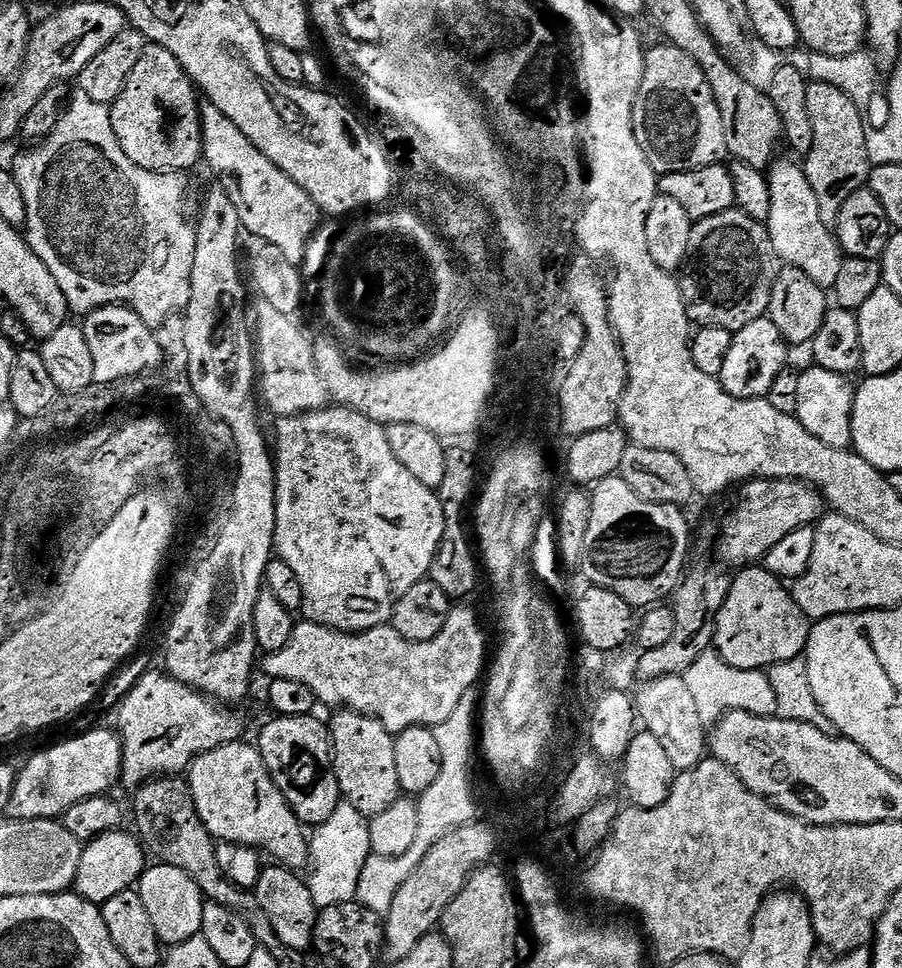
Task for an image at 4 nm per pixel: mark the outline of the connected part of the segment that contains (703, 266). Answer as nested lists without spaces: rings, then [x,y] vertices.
[[[739,208],[693,223],[682,271],[680,293],[696,328],[719,326],[735,334],[742,326],[767,317],[770,294],[782,267],[767,227]]]

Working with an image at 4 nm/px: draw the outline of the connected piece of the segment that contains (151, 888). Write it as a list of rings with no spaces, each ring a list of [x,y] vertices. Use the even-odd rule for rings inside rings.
[[[156,862],[152,868],[145,867],[138,881],[138,891],[146,911],[150,914],[152,925],[158,934],[161,945],[181,944],[190,938],[201,935],[202,910],[206,903],[202,890],[186,870],[178,866]]]

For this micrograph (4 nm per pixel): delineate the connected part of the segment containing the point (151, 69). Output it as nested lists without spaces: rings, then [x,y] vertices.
[[[148,44],[146,50],[142,50],[142,59],[138,66],[130,73],[126,82],[126,90],[118,94],[118,98],[110,106],[112,110],[112,125],[114,134],[126,150],[126,158],[134,162],[134,166],[142,166],[142,170],[151,172],[178,172],[187,173],[187,168],[192,168],[201,163],[204,155],[204,139],[202,138],[202,122],[200,121],[201,97],[192,79],[186,74],[186,70],[166,50],[157,44]]]

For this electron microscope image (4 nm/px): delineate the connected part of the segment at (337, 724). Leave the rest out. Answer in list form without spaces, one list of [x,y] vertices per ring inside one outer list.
[[[340,710],[333,716],[336,717],[330,720],[332,769],[336,771],[341,797],[364,816],[371,818],[382,814],[382,810],[394,806],[394,802],[401,799],[402,796],[400,783],[398,782],[396,760],[394,759],[395,735],[388,732],[386,726],[382,726],[382,722],[378,722],[372,716],[363,716],[361,712]]]

